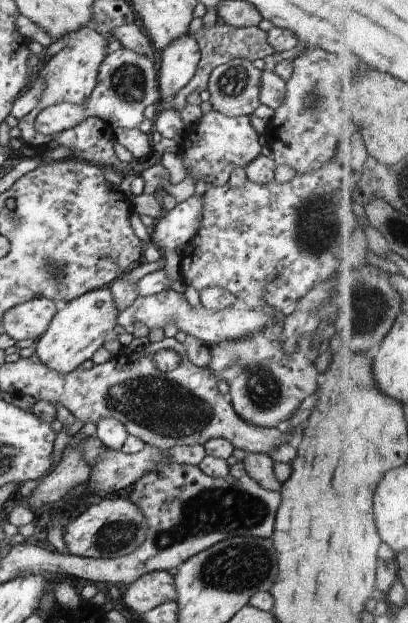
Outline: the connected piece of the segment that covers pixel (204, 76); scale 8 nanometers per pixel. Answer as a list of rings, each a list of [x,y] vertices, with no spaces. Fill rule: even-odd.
[[[215,24],[205,31],[199,30],[192,35],[197,41],[197,45],[201,51],[201,59],[198,63],[198,68],[196,69],[195,75],[191,78],[191,81],[177,93],[175,99],[169,103],[169,109],[175,107],[175,111],[181,111],[187,103],[187,97],[191,93],[201,93],[203,90],[208,87],[208,79],[211,75],[211,72],[218,65],[227,63],[232,59],[242,59],[243,61],[255,61],[255,59],[265,58],[275,51],[269,41],[267,41],[268,32],[263,31],[257,27],[248,27],[248,28],[236,28],[227,24],[218,25]]]

